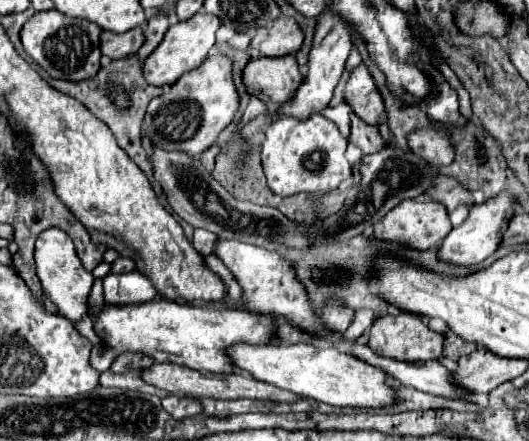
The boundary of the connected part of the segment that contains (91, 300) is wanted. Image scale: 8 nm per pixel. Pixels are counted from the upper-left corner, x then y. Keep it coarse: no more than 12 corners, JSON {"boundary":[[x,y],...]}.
{"boundary":[[96,278],[88,297],[93,319],[104,305],[102,279]]}

